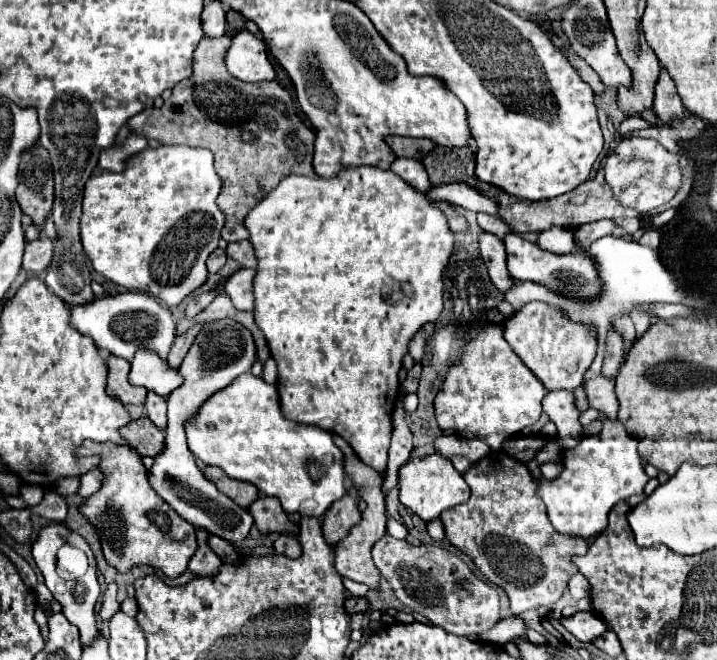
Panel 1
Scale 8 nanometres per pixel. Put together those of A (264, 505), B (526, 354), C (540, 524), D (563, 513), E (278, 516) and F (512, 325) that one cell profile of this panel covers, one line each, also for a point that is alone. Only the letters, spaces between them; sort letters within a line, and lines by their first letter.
A E
B F
C
D

